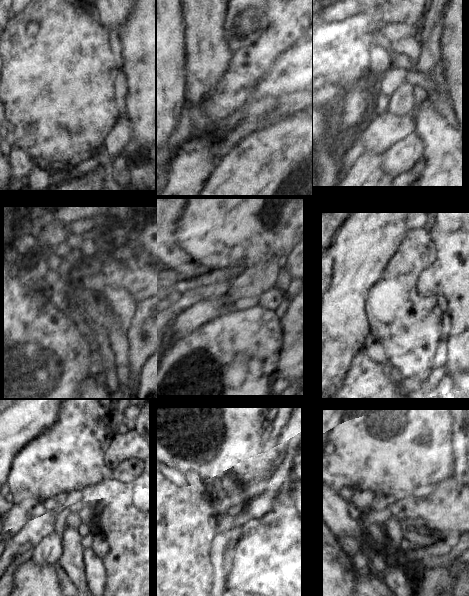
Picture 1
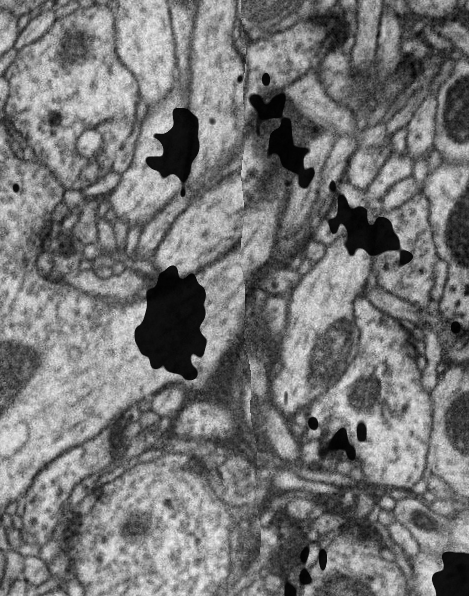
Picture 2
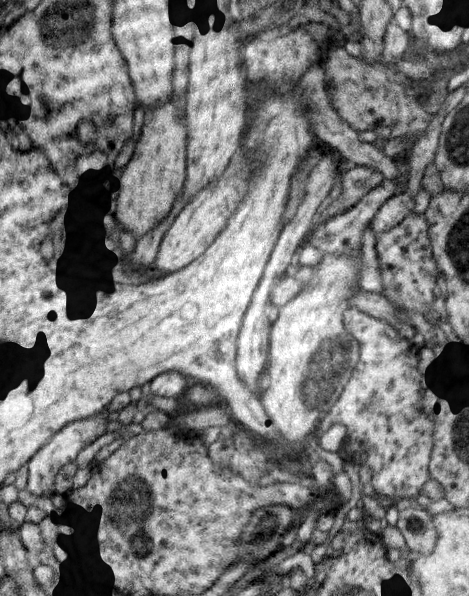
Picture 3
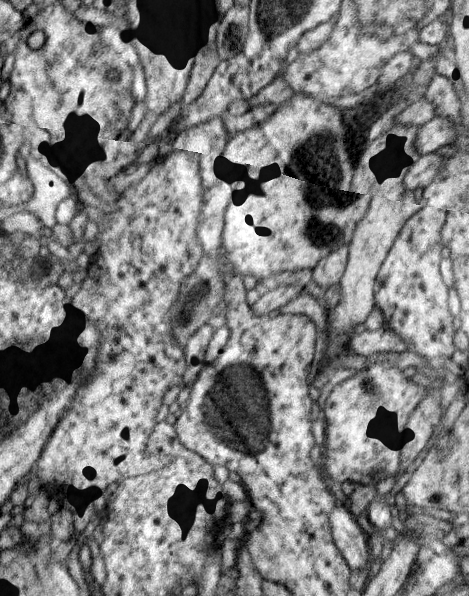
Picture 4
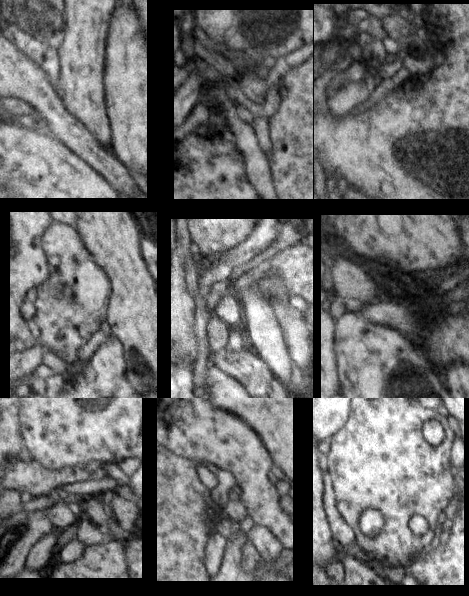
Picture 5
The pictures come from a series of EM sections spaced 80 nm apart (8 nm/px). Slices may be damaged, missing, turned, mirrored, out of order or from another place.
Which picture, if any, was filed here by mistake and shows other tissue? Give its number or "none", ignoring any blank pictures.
none

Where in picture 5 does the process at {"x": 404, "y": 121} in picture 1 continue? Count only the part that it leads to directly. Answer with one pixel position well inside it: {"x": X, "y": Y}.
{"x": 249, "y": 370}

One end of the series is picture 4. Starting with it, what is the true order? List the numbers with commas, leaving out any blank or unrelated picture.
4, 1, 5, 2, 3

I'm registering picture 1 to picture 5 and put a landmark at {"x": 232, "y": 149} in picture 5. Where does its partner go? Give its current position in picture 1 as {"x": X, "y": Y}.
{"x": 253, "y": 537}

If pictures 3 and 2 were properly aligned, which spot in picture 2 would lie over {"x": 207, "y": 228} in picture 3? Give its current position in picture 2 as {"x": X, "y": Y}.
{"x": 205, "y": 241}

